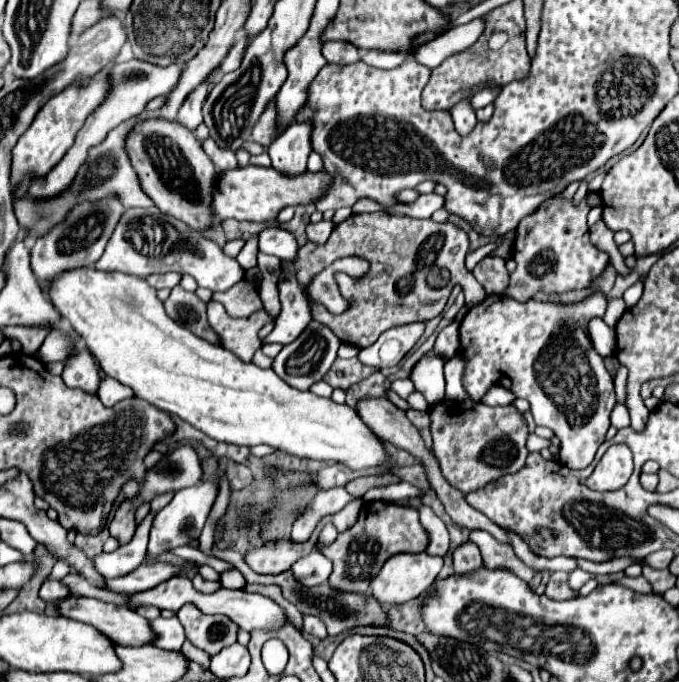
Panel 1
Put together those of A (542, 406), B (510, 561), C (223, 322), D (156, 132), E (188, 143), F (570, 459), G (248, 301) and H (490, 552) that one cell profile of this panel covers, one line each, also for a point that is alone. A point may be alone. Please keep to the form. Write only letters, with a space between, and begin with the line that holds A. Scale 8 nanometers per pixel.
A F
B H
C
D E
G

